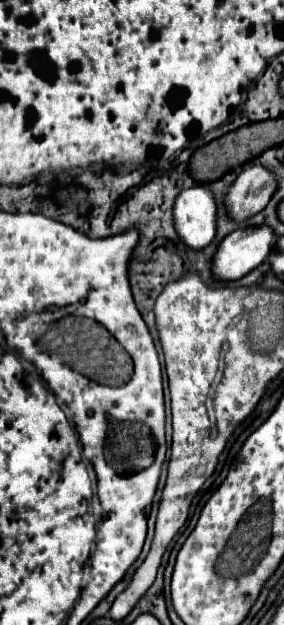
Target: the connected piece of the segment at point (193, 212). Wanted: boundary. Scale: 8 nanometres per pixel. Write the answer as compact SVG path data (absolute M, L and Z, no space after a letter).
M196 185L180 191L174 203L174 229L190 249L204 249L216 235L214 195Z

